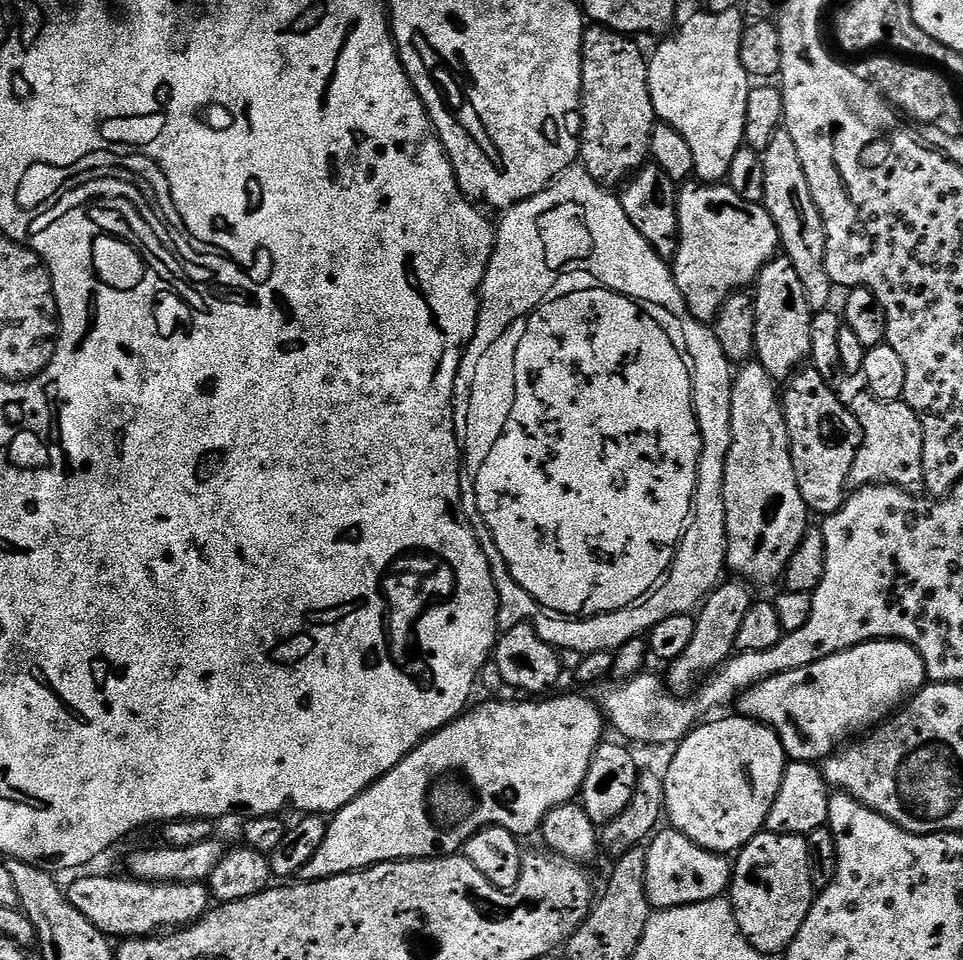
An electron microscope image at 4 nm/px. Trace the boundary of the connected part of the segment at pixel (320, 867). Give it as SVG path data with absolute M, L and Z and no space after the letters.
M556 696L544 698L541 704L535 704L532 698L516 698L520 700L504 700L505 698L489 699L489 704L480 704L476 709L465 711L456 717L445 728L439 728L432 736L428 736L416 747L394 770L390 770L380 780L374 781L367 790L358 794L354 802L350 802L342 811L335 813L328 820L326 838L322 846L318 846L318 854L302 866L299 879L304 882L325 880L331 876L341 876L347 872L362 872L365 868L373 868L375 864L390 864L394 860L434 860L437 856L455 856L463 849L466 841L481 828L505 828L510 830L517 838L525 838L532 831L539 829L550 810L563 804L573 803L581 795L582 789L588 782L588 774L592 771L592 760L596 751L600 749L605 739L606 717L599 707L596 708L584 696Z

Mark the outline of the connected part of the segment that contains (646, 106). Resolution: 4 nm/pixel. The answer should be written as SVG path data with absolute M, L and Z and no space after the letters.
M592 26L584 33L580 61L582 123L578 160L596 184L612 190L635 176L650 160L652 131L658 117L650 98L648 60L633 37L612 28Z

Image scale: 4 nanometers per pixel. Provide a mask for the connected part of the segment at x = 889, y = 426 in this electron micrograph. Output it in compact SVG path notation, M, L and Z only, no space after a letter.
M871 394L863 395L850 400L852 413L858 418L864 437L862 446L854 458L854 466L850 470L849 485L858 489L871 484L892 484L913 494L923 493L924 431L918 414L914 414L914 410L910 410L910 406L903 400L879 400Z

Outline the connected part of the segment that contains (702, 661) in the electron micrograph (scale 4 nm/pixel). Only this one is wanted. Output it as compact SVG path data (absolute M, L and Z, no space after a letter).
M732 578L729 584L727 582L721 583L708 593L696 616L694 639L690 641L690 646L686 646L686 651L678 659L671 661L669 668L672 669L669 670L668 676L666 675L667 687L673 693L691 693L697 683L696 676L707 677L717 671L720 665L733 655L738 629L742 626L742 618L746 618L746 614L754 603L751 591L753 592L753 589L747 583Z

